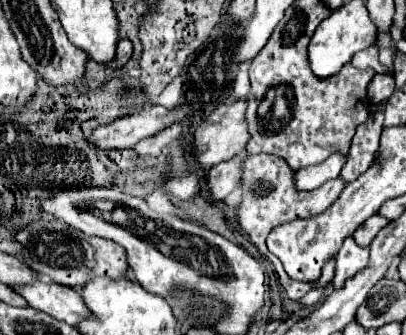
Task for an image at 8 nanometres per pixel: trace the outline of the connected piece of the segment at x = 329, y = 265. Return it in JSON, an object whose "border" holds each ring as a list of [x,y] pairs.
{"border":[[[331,258],[326,262],[324,268],[322,269],[322,274],[318,279],[318,284],[314,284],[314,288],[326,288],[330,281],[334,277],[334,268],[335,268],[336,258]]]}

